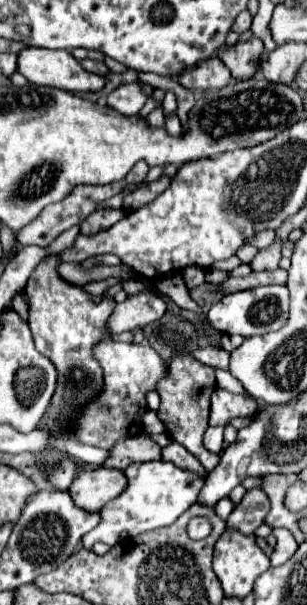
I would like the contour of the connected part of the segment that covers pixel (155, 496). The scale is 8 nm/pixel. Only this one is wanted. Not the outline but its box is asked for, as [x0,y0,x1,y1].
[82,461,204,551]

